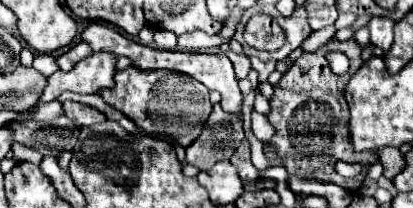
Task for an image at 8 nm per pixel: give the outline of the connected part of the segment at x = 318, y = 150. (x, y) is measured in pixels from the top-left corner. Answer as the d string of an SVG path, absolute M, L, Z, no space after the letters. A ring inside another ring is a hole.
M332 39L328 43L326 49L320 49L318 53L302 53L300 59L294 63L294 67L282 75L280 83L274 87L274 97L270 101L272 105L272 111L268 115L270 123L274 125L276 129L276 135L272 137L272 143L278 147L278 153L280 157L284 159L284 167L288 169L290 175L298 175L298 177L308 177L308 179L320 179L320 181L330 181L330 183L336 183L340 187L346 187L348 191L358 191L358 187L362 185L362 179L364 175L360 175L358 179L340 179L340 175L332 169L332 165L328 165L328 159L326 159L326 165L324 165L324 151L336 151L336 141L340 141L340 137L344 135L346 137L346 131L348 131L348 103L344 99L344 87L350 79L350 75L354 71L358 71L358 67L362 65L362 57L360 57L362 49L360 45L356 43L356 39L348 39L348 41L338 41L338 39ZM330 51L342 51L348 55L350 59L350 69L346 75L334 75L328 61L326 61L326 55Z

